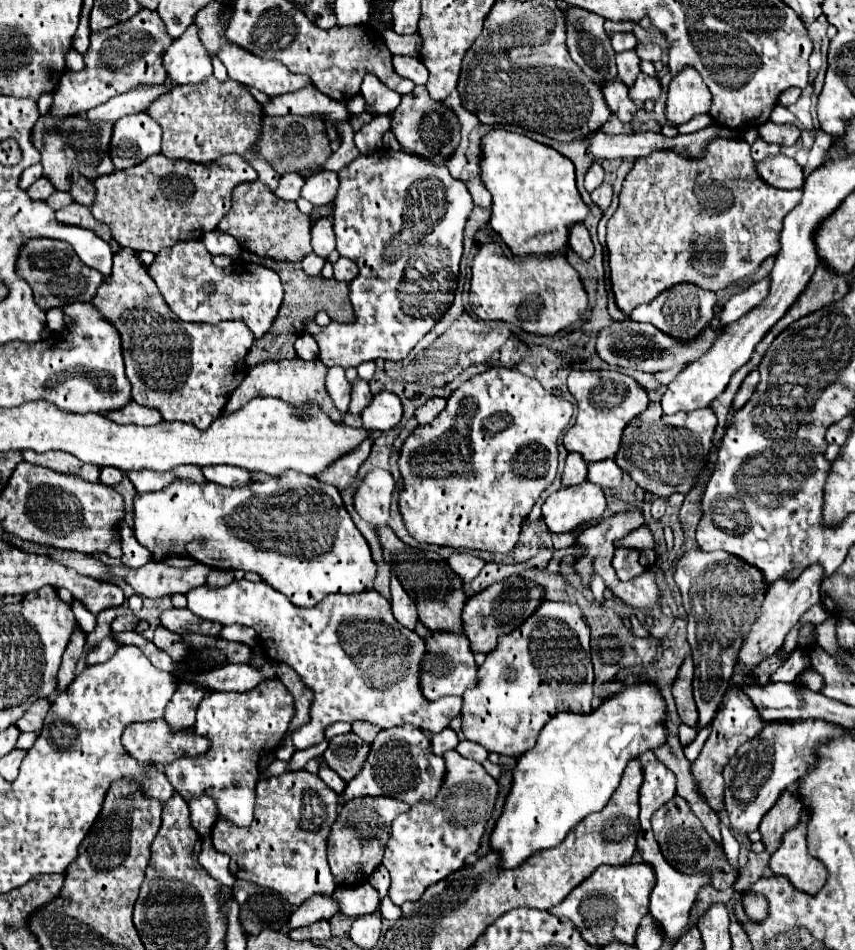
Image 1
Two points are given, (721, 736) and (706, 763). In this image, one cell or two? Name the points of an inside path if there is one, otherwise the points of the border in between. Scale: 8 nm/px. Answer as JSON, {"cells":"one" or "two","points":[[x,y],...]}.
{"cells":"one","points":[[718,749],[706,760]]}

